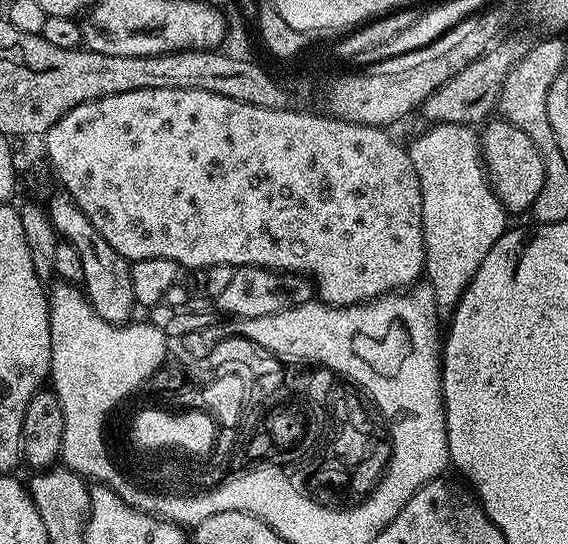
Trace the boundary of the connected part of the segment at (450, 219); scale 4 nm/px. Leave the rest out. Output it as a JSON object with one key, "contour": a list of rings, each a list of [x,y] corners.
{"contour":[[[435,123],[425,128],[423,135],[408,143],[410,160],[420,177],[422,186],[422,232],[426,242],[425,282],[432,289],[439,312],[453,312],[464,289],[480,269],[484,257],[508,229],[508,212],[490,186],[482,157],[482,144],[473,126],[465,123]]]}

